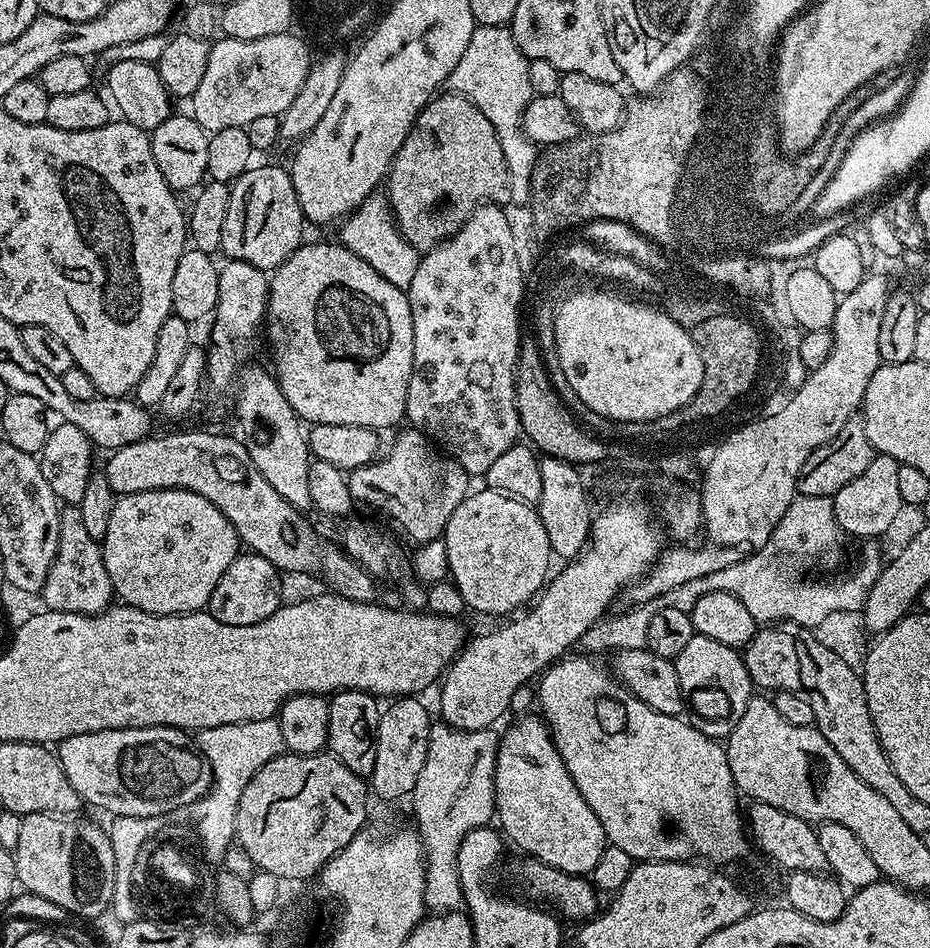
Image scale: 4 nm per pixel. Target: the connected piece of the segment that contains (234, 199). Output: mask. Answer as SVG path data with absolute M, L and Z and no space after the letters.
M276 164L253 166L231 181L230 187L232 193L230 206L226 206L220 252L226 254L228 260L241 260L262 273L271 273L282 266L305 239L304 211L294 190L291 171Z

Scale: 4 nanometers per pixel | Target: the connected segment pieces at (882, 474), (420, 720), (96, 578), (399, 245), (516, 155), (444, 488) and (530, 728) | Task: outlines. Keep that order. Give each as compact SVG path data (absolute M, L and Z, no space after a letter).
M873 455L870 466L854 478L854 482L846 482L842 490L832 497L834 518L837 529L841 533L849 532L852 536L880 536L900 516L900 508L905 507L902 493L898 491L898 470L901 464L894 458Z
M415 695L393 699L389 704L392 705L380 713L370 788L384 800L400 800L403 796L404 799L411 797L418 782L418 774L422 774L422 762L426 762L428 739L434 720L428 717L427 706Z
M68 506L60 513L60 529L58 530L58 554L50 566L50 574L46 574L46 582L42 589L43 607L50 612L69 612L70 614L86 614L96 616L105 612L113 603L114 593L110 574L106 574L106 562L101 541L90 538L86 525L82 522L79 507Z
M387 195L367 196L357 206L355 212L339 225L339 228L339 243L354 254L358 254L362 262L370 262L370 266L374 266L374 270L378 270L378 274L382 274L382 278L390 282L390 286L408 289L411 280L414 279L415 271L418 270L421 253L397 228L396 218L392 214L392 205L389 204Z
M486 26L477 27L470 38L470 46L466 46L466 54L458 58L458 66L448 76L446 84L459 96L465 96L496 128L498 138L502 142L504 157L509 166L514 166L514 186L520 195L527 197L530 192L532 168L538 157L537 145L524 135L524 111L533 98L528 73L529 59L520 51L512 36L511 27Z
M407 431L393 442L389 452L387 449L371 464L347 473L346 479L355 501L373 504L390 519L396 520L397 526L410 539L416 540L417 545L423 545L443 537L450 514L454 514L469 495L470 477L458 461L433 447L424 433Z
M530 714L522 715L524 717L517 724L510 725L504 736L502 732L496 745L494 790L499 827L503 835L509 841L512 839L531 859L541 860L546 866L554 866L554 870L562 870L571 876L587 877L606 847L602 822L598 822L598 814L586 806L586 798L582 798L578 786L574 786L574 778L570 778L570 770L566 770L543 719L536 714L526 715Z

